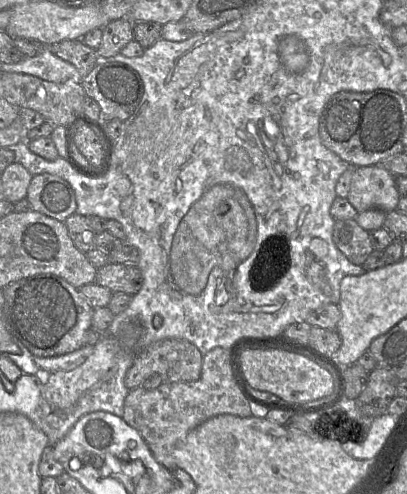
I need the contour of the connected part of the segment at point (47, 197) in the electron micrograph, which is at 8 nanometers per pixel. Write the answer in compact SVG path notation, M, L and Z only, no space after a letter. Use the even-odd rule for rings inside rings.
M48 173L33 175L26 199L32 210L61 222L74 214L77 208L71 185L61 177Z

